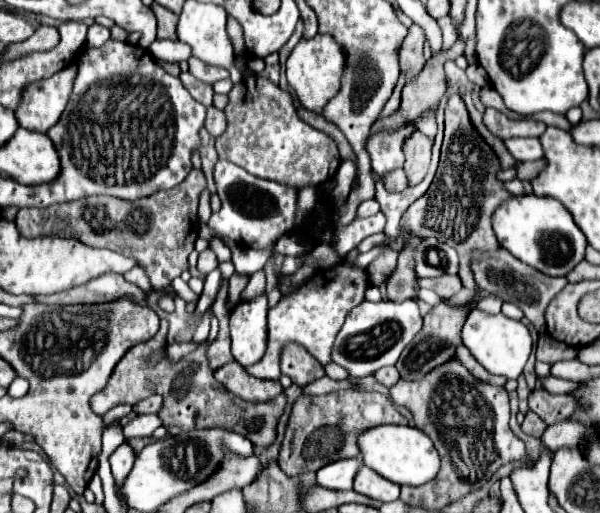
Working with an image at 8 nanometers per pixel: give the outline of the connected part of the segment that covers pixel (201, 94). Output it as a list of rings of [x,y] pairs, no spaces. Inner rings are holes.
[[[182,72],[182,74],[180,74],[180,80],[182,80],[184,88],[194,96],[194,100],[198,100],[198,102],[204,104],[204,106],[212,106],[212,96],[214,96],[214,92],[212,92],[212,86],[210,86],[210,84],[196,80],[190,72]]]

